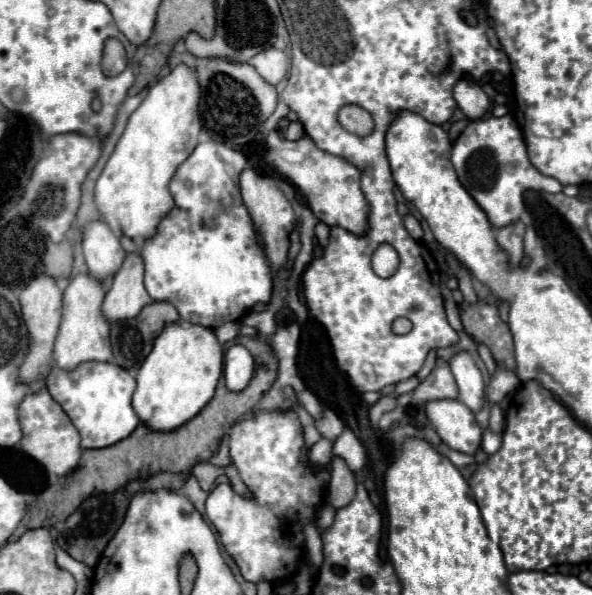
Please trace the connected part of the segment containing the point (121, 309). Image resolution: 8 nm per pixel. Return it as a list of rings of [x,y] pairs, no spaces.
[[[127,255],[123,269],[113,277],[101,313],[109,323],[115,323],[137,317],[149,303],[153,303],[153,299],[143,287],[143,259],[139,255]]]

